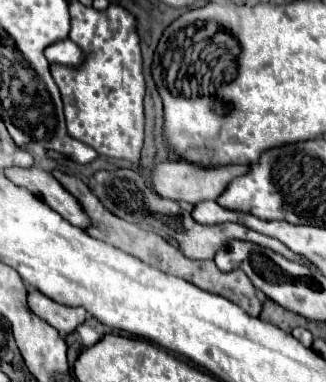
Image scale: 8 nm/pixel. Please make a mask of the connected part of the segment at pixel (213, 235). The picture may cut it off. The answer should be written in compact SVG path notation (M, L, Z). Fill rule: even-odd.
M115 169L115 171L97 171L93 175L93 187L91 191L95 193L95 197L117 217L139 225L145 231L155 231L163 237L171 237L177 241L179 249L191 257L191 259L213 259L215 251L223 245L227 245L231 239L241 239L241 241L251 241L257 243L261 247L273 249L281 255L285 255L287 259L299 261L303 265L307 265L307 261L303 261L301 257L295 257L281 241L275 241L271 237L263 237L261 233L255 233L253 229L247 229L241 223L221 223L221 225L201 225L197 221L193 221L193 217L183 211L179 207L177 201L171 199L163 199L159 195L155 195L149 187L147 187L147 179L141 177L135 169Z

